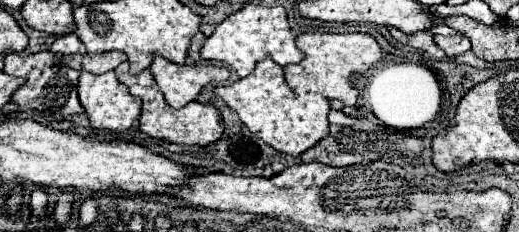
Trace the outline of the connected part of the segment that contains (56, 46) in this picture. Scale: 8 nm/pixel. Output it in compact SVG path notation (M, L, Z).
M69 33L69 35L57 37L53 41L53 45L51 45L51 51L53 53L61 53L61 55L71 55L71 53L83 51L83 43L79 41L79 37L75 33Z

